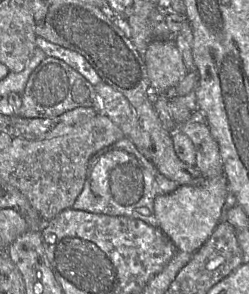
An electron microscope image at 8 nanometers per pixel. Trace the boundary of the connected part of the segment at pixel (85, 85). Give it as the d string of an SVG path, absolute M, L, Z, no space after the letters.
M46 56L33 70L20 97L22 104L19 117L22 118L51 119L83 107L91 107L104 114L104 108L94 86L68 64L53 57Z

